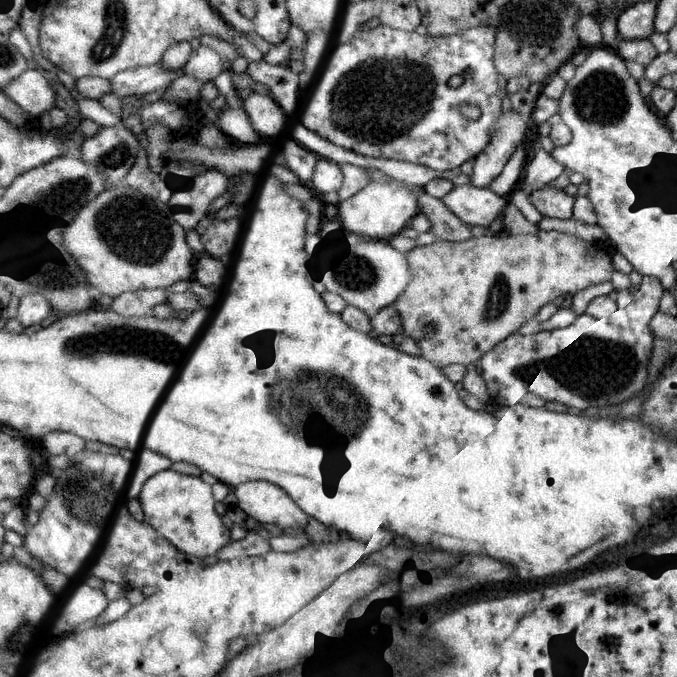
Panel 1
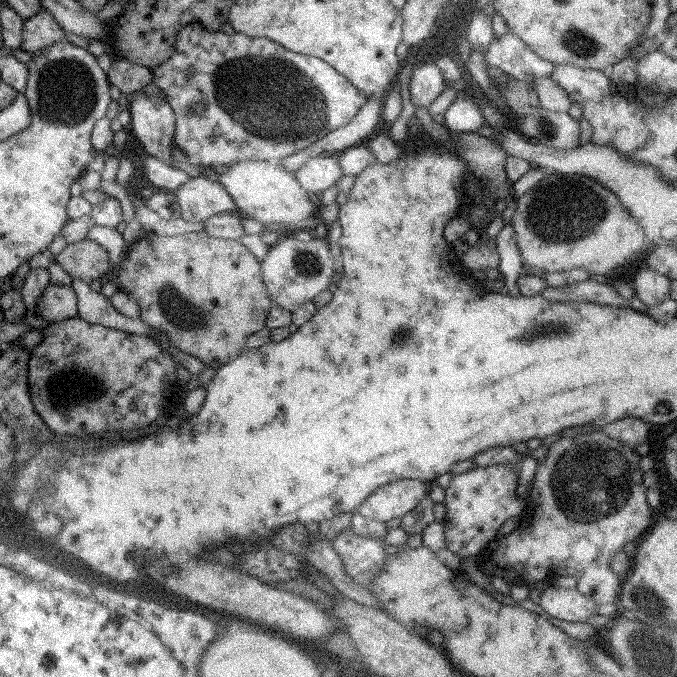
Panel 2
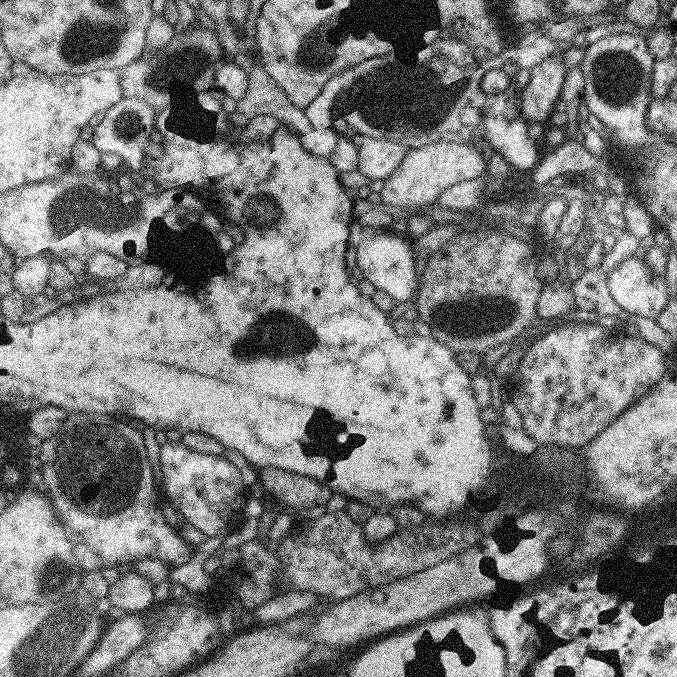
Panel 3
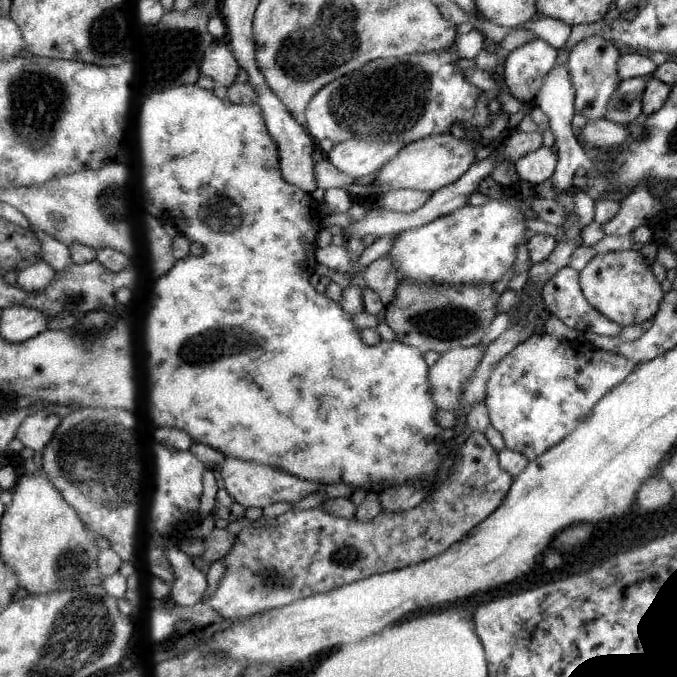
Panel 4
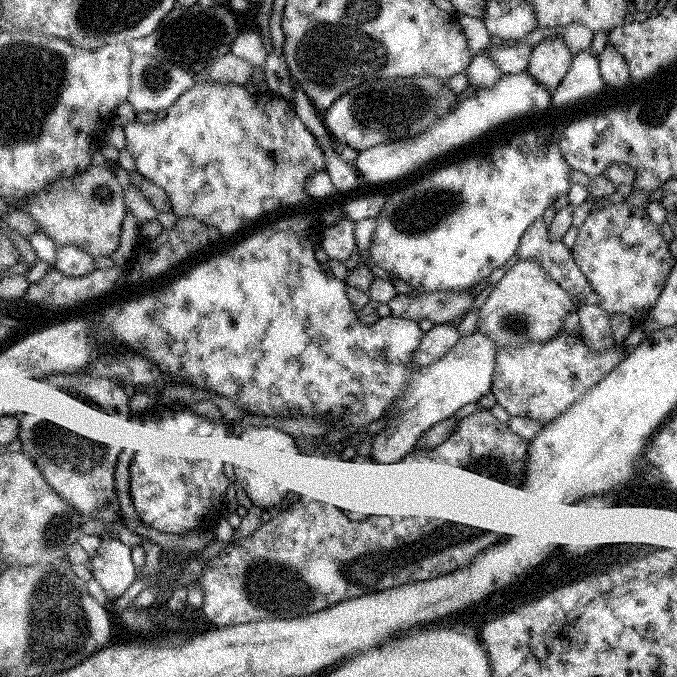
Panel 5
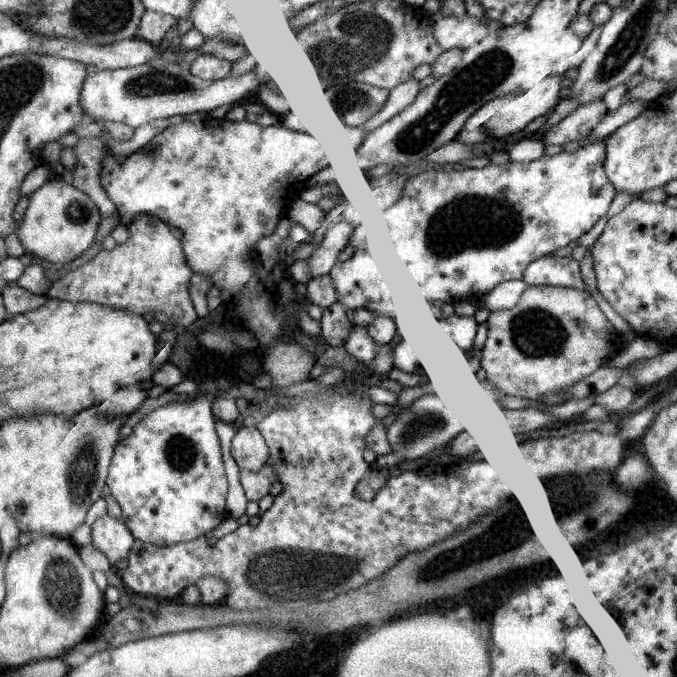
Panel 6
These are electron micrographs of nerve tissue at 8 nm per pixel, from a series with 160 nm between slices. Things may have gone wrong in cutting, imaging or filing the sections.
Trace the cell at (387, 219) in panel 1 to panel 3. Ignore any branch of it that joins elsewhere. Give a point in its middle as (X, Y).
(425, 172)

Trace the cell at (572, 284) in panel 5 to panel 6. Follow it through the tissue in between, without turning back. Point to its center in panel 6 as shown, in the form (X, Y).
(547, 271)

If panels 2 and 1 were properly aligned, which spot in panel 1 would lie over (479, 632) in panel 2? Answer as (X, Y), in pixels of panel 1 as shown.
(175, 634)

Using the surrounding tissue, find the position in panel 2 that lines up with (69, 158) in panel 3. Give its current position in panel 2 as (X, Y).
(594, 152)

